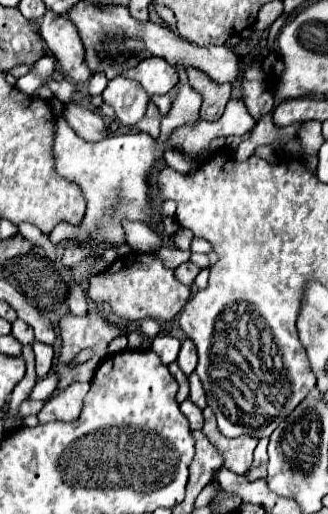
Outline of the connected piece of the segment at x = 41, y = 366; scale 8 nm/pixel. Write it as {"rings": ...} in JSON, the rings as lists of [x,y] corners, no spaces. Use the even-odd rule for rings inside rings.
{"rings":[[[34,341],[32,349],[34,349],[34,355],[36,355],[36,373],[38,373],[38,379],[44,379],[48,375],[48,371],[52,369],[52,357],[54,357],[52,345],[44,345],[44,343]]]}

